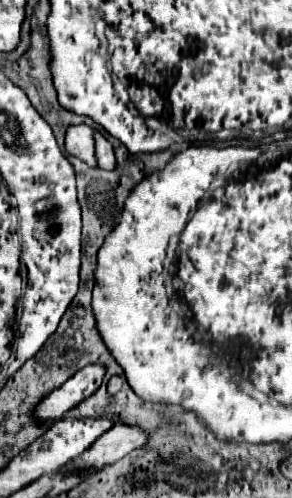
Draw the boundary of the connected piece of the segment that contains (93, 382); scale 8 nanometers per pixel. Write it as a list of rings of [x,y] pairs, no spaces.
[[[90,364],[82,370],[78,370],[66,384],[62,384],[58,390],[48,394],[38,406],[36,406],[36,420],[58,420],[62,414],[70,408],[74,408],[80,400],[88,398],[92,392],[98,390],[102,384],[102,378],[106,374],[106,368],[102,364]]]

